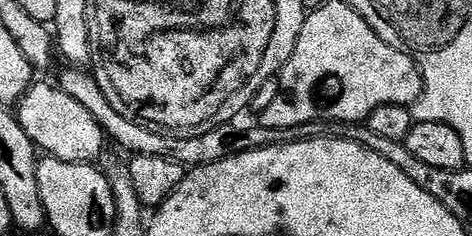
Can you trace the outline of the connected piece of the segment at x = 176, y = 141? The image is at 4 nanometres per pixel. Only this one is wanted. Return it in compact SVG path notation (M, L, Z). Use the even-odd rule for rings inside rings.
M68 69L65 72L65 75L58 79L58 86L66 93L70 93L70 97L74 97L74 101L78 101L78 105L82 105L82 109L90 109L90 113L98 121L98 125L104 129L105 136L111 142L113 139L122 150L128 151L129 156L162 157L170 161L178 161L184 168L191 169L193 167L214 165L218 161L254 149L273 147L275 143L297 143L303 139L314 139L325 134L324 129L326 127L324 123L307 123L306 125L285 127L275 131L269 127L259 125L243 127L243 122L236 121L222 125L218 129L210 129L210 133L202 133L202 137L163 135L160 131L152 131L149 127L138 125L122 113L118 113L118 109L114 109L114 105L110 105L110 101L106 101L106 93L102 93L102 89L96 84L95 74L84 69Z

